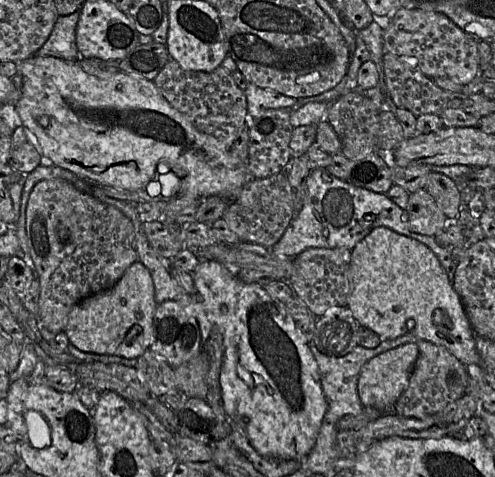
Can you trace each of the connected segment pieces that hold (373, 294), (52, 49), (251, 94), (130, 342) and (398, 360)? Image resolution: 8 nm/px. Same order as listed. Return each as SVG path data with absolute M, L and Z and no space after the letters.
M376 227L351 251L347 306L357 322L379 335L382 340L413 336L444 346L465 366L479 365L476 335L462 302L433 251L420 241L387 227Z
M78 9L70 15L59 16L49 38L34 55L52 56L66 61L78 61L76 27L80 10Z
M249 83L243 92L247 102L248 119L256 118L270 109L296 109L297 99L274 90L260 88Z
M137 260L113 287L78 302L70 311L63 332L83 352L137 359L149 349L156 306L152 276Z
M406 343L371 358L361 369L358 379L358 395L364 407L372 407L382 413L391 413L393 407L408 386L409 377L419 355L416 343Z

